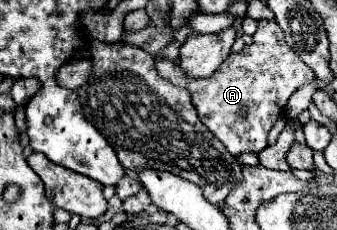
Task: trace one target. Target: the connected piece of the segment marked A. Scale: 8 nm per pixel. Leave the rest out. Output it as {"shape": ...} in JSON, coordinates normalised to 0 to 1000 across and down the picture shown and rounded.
{"shape":[[[813,83],[766,91],[766,135],[748,152],[748,170],[748,196],[730,196],[712,230],[682,230],[641,317],[605,352],[558,352],[522,274],[493,257],[463,265],[475,335],[564,396],[593,526],[665,622],[688,674],[772,665],[795,630],[795,570],[843,500],[861,413],[938,343],[926,300],[914,300],[914,283],[902,283],[855,204],[843,143]]]}

